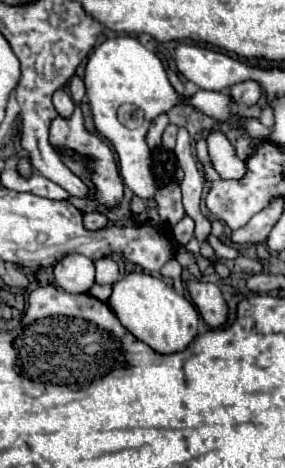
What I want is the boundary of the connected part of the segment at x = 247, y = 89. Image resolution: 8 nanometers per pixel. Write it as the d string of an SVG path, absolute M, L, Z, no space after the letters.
M244 81L244 83L238 83L238 85L230 87L230 99L236 105L252 107L260 99L260 95L262 95L262 91L260 91L258 83L254 83L254 81Z

